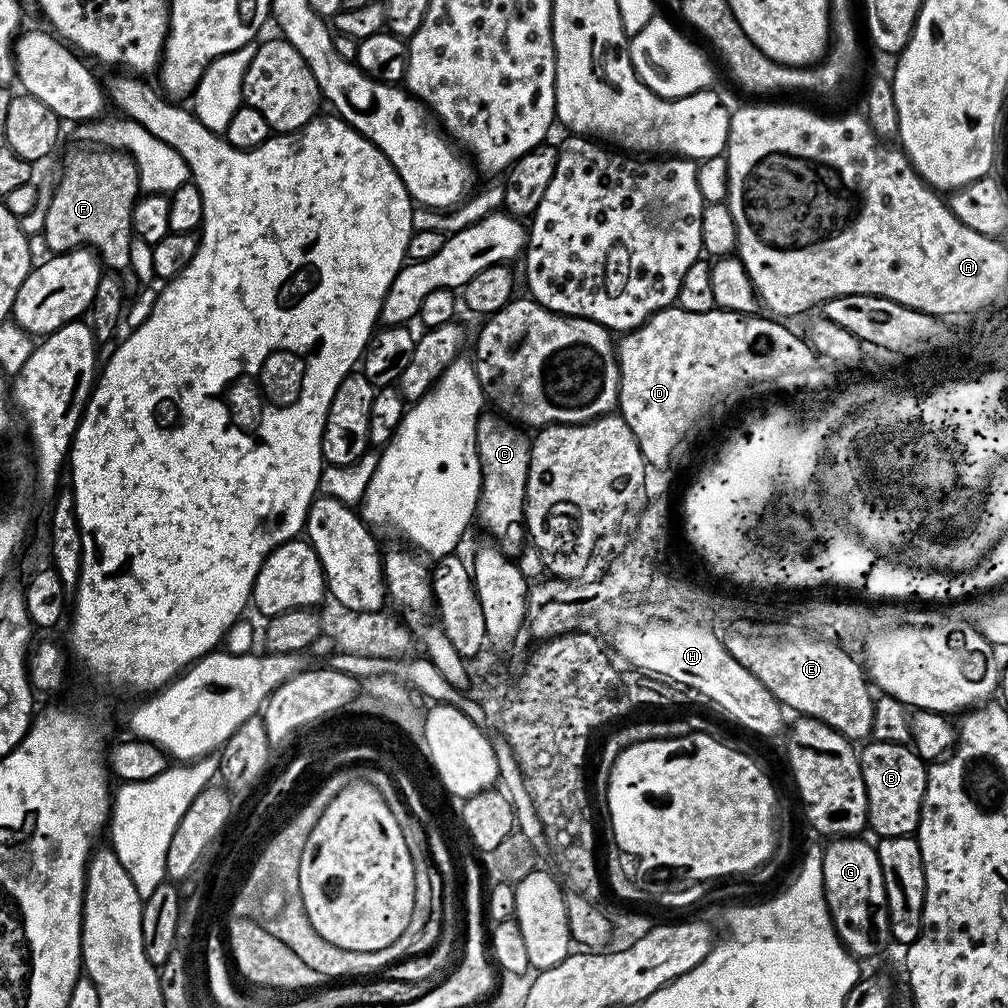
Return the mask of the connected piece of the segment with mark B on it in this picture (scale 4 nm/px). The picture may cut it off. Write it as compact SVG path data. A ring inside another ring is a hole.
M872 740L859 749L858 757L861 764L862 779L866 788L866 802L868 803L867 827L876 831L877 837L911 836L920 827L920 811L924 795L928 789L929 765L919 756L915 747L908 744L895 744Z

